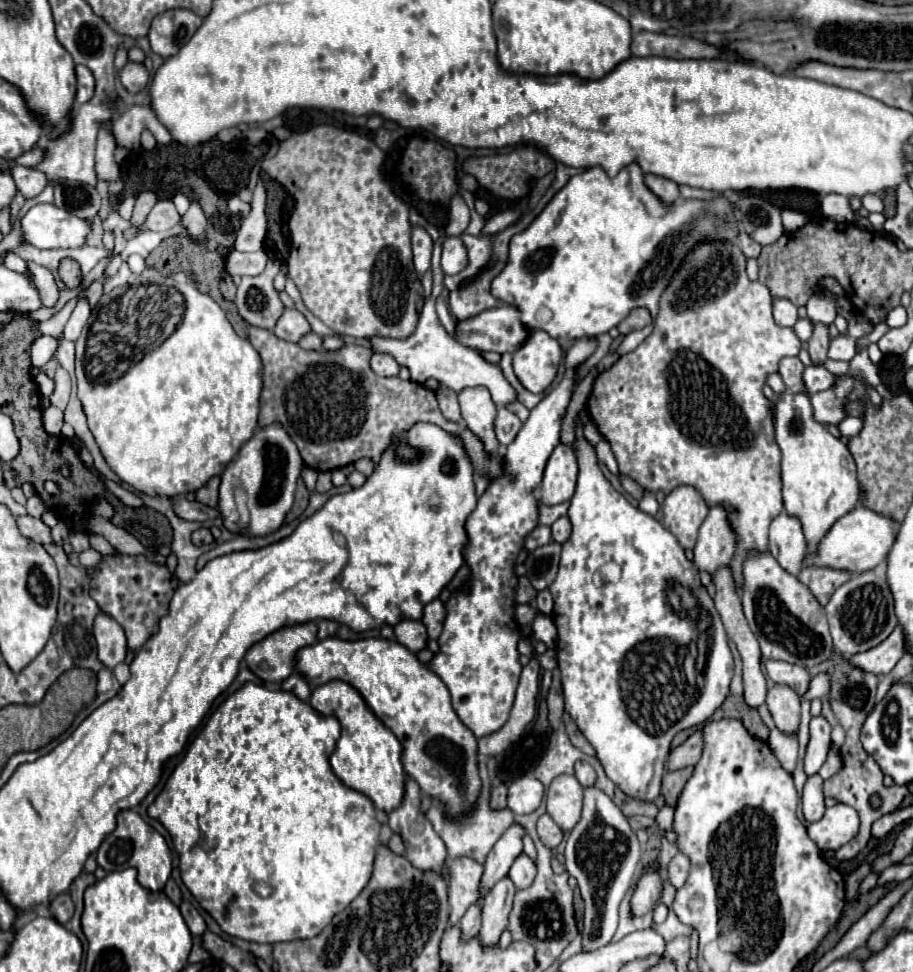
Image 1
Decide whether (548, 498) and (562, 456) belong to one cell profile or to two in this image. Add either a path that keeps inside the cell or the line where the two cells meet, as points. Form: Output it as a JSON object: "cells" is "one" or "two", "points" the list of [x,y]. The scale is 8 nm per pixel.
{"cells":"one","points":[[547,483]]}

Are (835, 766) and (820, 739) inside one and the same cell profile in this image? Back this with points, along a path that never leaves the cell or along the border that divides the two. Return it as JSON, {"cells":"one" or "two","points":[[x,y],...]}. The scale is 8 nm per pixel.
{"cells":"two","points":[[818,774],[819,769],[821,769],[823,763],[825,763],[825,761],[827,760],[829,751],[832,749],[832,746]]}

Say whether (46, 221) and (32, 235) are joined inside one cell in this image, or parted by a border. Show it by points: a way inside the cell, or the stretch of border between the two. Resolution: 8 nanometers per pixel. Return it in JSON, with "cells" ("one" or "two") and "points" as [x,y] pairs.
{"cells":"one","points":[[41,230]]}

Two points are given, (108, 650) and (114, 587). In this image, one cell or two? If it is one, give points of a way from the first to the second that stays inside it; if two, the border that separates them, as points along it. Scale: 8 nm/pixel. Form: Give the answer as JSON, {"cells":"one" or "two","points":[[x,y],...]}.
{"cells":"two","points":[[102,610],[107,615],[111,615],[125,630],[128,650]]}

